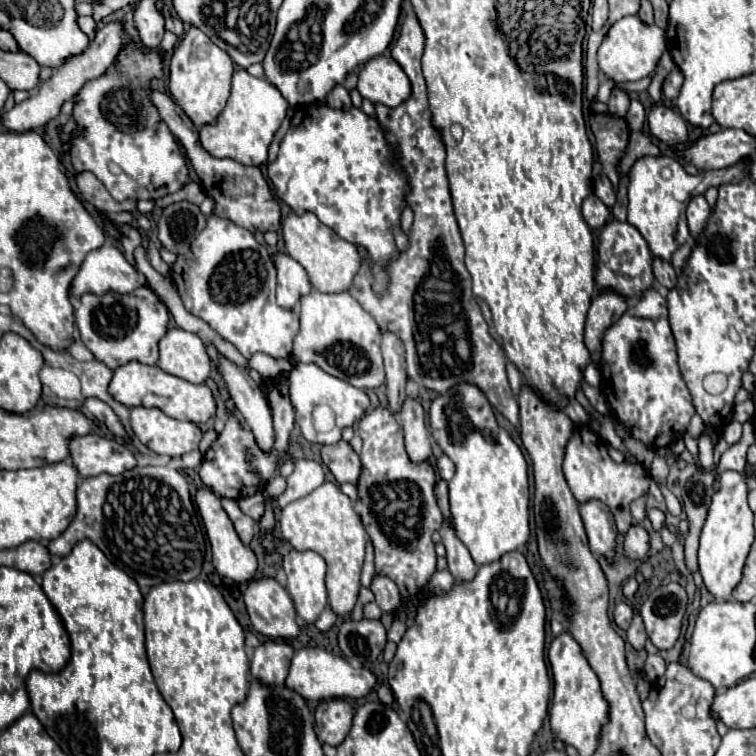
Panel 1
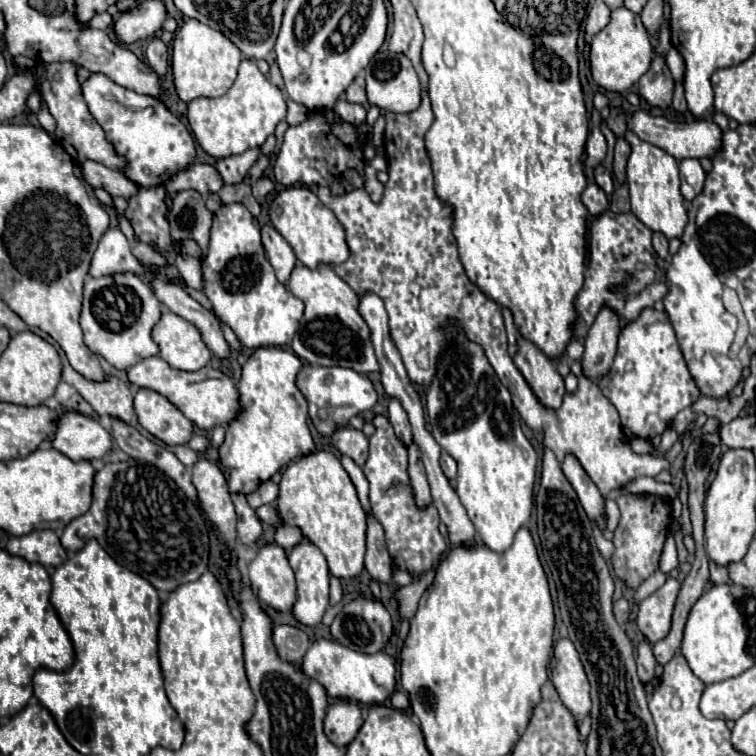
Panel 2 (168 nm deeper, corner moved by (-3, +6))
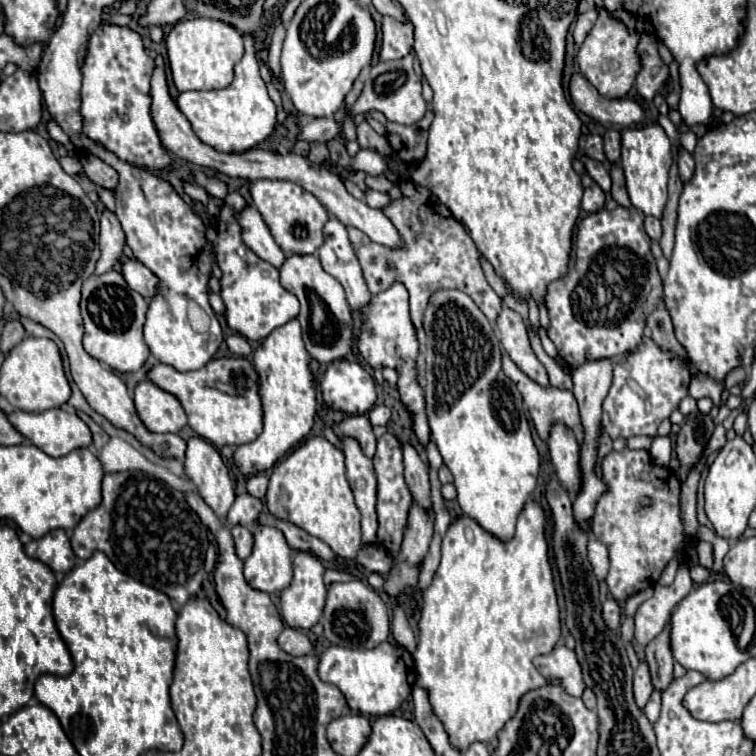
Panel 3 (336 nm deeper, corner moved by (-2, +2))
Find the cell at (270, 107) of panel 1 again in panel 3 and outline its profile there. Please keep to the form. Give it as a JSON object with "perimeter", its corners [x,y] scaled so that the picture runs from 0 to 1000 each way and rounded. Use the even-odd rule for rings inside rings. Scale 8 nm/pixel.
{"perimeter":[[[335,52],[324,54],[324,73],[311,86],[311,104],[300,118],[290,120],[247,120],[234,131],[237,144],[250,157],[258,179],[290,202],[324,202],[345,192],[366,165],[366,142],[353,123],[353,112],[343,99]]]}

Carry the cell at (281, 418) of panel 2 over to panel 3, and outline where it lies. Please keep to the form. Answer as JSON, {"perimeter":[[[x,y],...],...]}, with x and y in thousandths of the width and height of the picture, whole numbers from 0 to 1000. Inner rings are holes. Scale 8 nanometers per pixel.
{"perimeter":[[[388,422],[385,427],[377,427],[374,433],[364,435],[335,467],[335,485],[337,493],[343,499],[343,525],[345,525],[345,538],[348,538],[348,570],[345,575],[327,586],[327,589],[316,589],[311,594],[308,610],[316,618],[316,623],[321,628],[340,628],[348,623],[356,623],[374,602],[380,602],[382,597],[388,597],[398,583],[403,583],[403,578],[409,575],[411,565],[414,565],[414,554],[417,554],[417,515],[414,515],[414,496],[409,488],[409,475],[406,475],[406,464],[401,464],[401,448],[398,448],[398,433],[396,425]]]}

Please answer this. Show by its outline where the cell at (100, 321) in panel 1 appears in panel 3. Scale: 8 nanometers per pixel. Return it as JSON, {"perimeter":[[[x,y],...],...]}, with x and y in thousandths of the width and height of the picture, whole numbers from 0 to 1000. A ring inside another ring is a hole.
{"perimeter":[[[149,356],[139,364],[120,364],[110,374],[107,396],[107,417],[112,425],[112,464],[157,493],[184,491],[197,472],[197,459],[189,451],[194,406],[194,398],[168,380],[168,372],[157,356]]]}

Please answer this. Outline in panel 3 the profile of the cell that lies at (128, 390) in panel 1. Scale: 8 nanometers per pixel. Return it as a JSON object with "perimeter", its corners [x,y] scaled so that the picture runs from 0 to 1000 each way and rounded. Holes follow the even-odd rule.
{"perimeter":[[[292,472],[279,475],[269,488],[261,491],[231,491],[226,483],[208,480],[197,488],[194,499],[216,517],[231,522],[242,536],[250,565],[282,589],[321,589],[337,583],[345,573],[345,530],[340,520],[340,496],[332,478],[321,472]]]}

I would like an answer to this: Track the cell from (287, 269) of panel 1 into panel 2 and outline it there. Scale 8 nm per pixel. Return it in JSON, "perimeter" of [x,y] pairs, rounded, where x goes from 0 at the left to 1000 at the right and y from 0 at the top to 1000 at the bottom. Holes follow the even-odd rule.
{"perimeter":[[[347,298],[344,300],[344,311],[347,311],[347,324],[349,324],[349,332],[352,332],[352,340],[360,348],[368,372],[378,374],[384,361],[386,361],[386,356],[389,356],[389,351],[392,351],[392,337],[386,332],[386,327],[357,298]]]}

